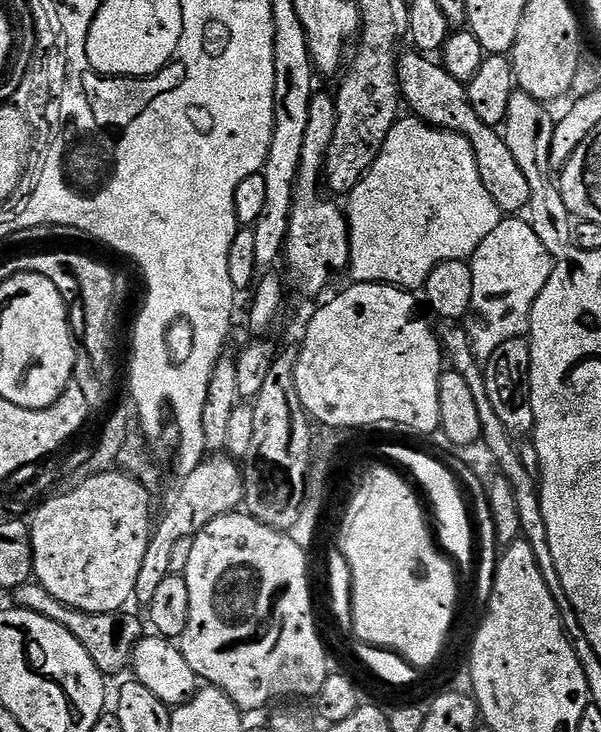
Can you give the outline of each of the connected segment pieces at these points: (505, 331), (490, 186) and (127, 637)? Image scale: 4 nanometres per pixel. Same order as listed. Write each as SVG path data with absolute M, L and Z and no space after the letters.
M506 216L500 220L493 233L479 244L478 250L470 258L470 266L474 291L471 294L471 310L465 319L464 329L471 338L475 356L484 364L502 343L510 341L511 338L525 337L531 331L533 304L554 274L553 261L527 219Z
M408 50L397 61L397 84L401 97L409 111L425 121L428 125L447 132L462 134L468 139L474 150L478 172L482 177L482 184L494 198L495 204L504 214L518 214L528 207L530 187L528 181L518 167L512 152L504 140L503 135L484 122L474 113L470 105L467 87L458 82L441 63L432 62L431 57L415 50Z
M29 582L22 587L15 589L10 596L11 603L17 608L25 608L34 614L42 614L52 621L58 622L64 629L70 630L78 642L85 647L90 658L94 659L94 664L98 666L100 672L106 676L116 674L129 667L132 659L133 646L143 639L144 627L143 619L140 619L131 612L119 612L106 614L86 614L85 611L68 608L64 603L58 602L53 595L49 594L41 584Z

